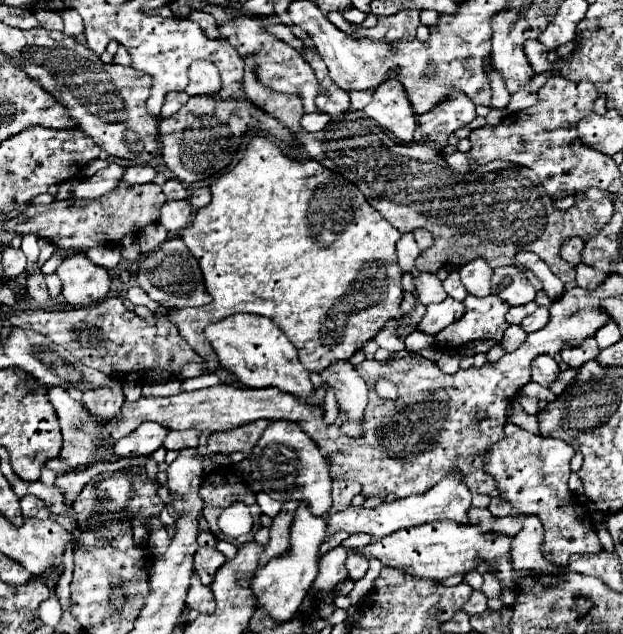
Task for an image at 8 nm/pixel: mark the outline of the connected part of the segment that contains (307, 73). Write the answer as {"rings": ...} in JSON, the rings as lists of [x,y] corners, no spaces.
{"rings":[[[240,17],[236,21],[228,21],[224,25],[218,27],[222,35],[226,35],[228,43],[234,45],[234,49],[238,51],[238,55],[248,55],[248,53],[254,53],[258,55],[258,63],[256,63],[256,73],[258,73],[258,79],[280,91],[280,93],[292,93],[292,95],[298,95],[304,103],[304,111],[306,113],[314,113],[316,111],[316,97],[318,97],[318,91],[320,91],[320,85],[318,85],[318,79],[312,71],[312,67],[308,65],[308,61],[294,49],[290,47],[288,43],[284,43],[282,39],[266,33],[266,29],[262,25],[258,25],[254,19],[248,19],[248,17]]]}

